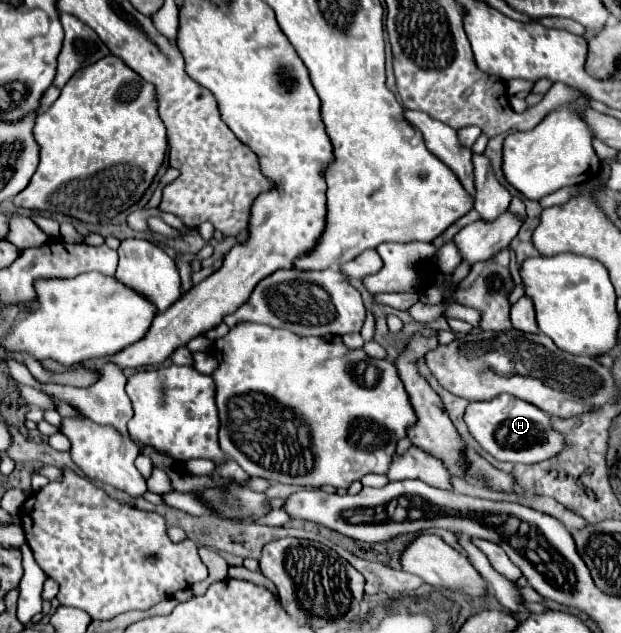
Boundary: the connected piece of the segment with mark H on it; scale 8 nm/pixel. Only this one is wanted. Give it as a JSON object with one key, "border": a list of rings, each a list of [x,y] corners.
{"border":[[[500,394],[492,400],[470,402],[464,412],[464,422],[472,438],[500,462],[536,464],[564,448],[564,436],[550,426],[550,418],[542,410],[508,394]]]}

